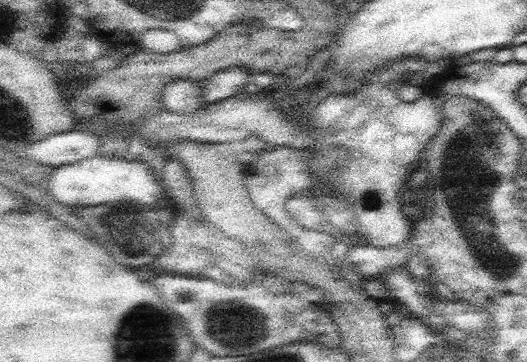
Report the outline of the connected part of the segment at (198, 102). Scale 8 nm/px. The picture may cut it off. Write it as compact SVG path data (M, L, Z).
M177 79L163 88L161 105L177 114L195 114L207 106L201 98L202 83Z

